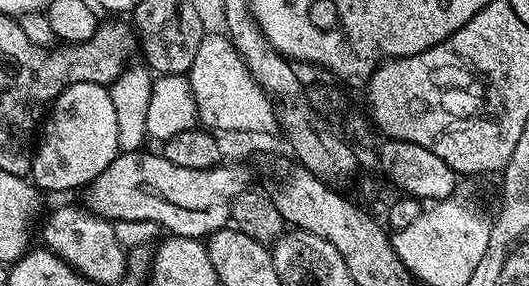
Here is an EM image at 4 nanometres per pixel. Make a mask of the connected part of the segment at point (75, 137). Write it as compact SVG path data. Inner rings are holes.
M92 82L73 84L60 92L46 111L31 156L29 178L43 192L82 191L94 178L101 176L101 172L105 172L105 168L109 168L109 164L113 164L120 153L117 112L113 109L110 89Z

